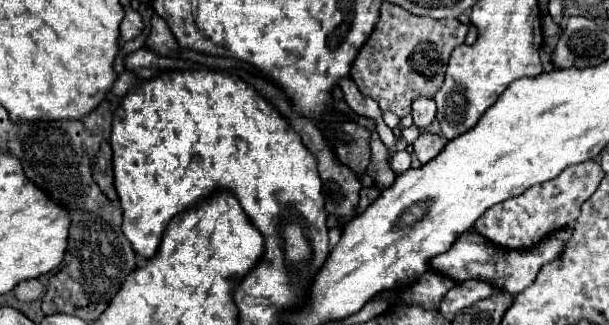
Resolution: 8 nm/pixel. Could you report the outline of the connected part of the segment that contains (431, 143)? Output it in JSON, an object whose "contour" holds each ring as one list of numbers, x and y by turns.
{"contour":[[420,133,420,137,412,145,414,145,414,155,424,165,444,149,446,141,440,135,434,135,434,133]]}

